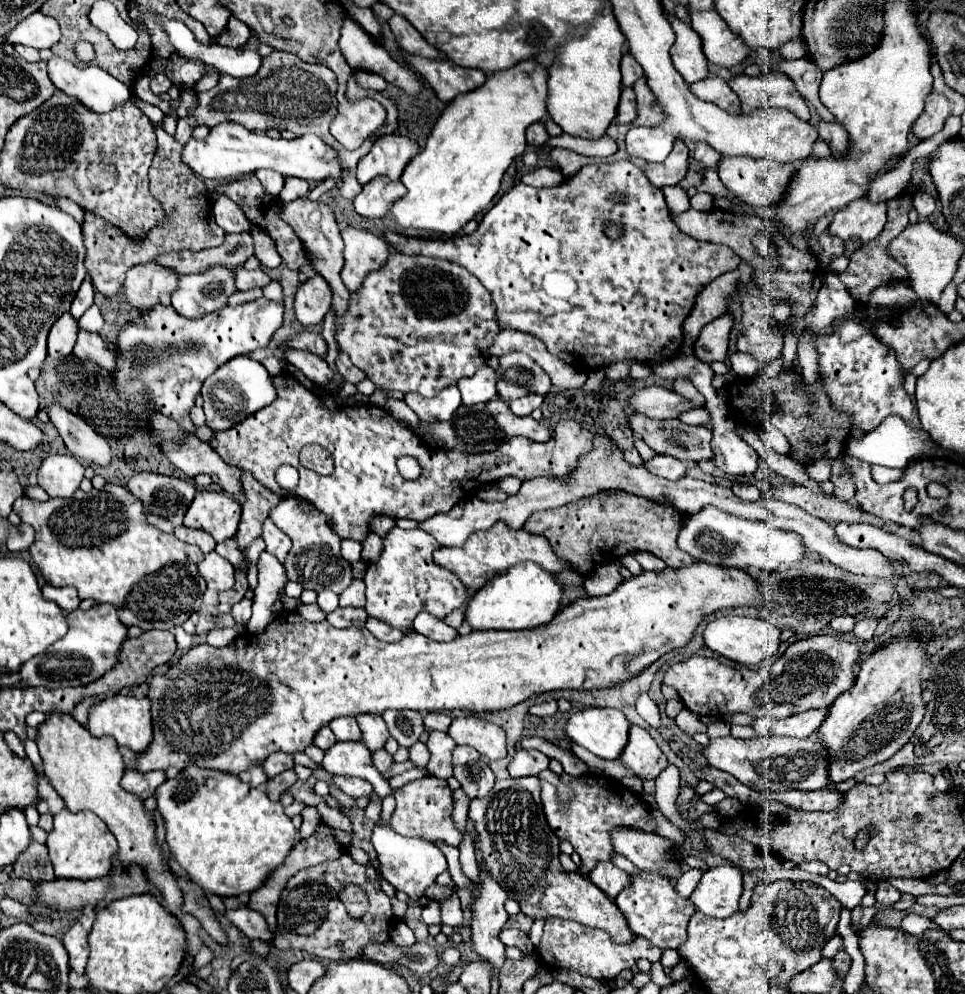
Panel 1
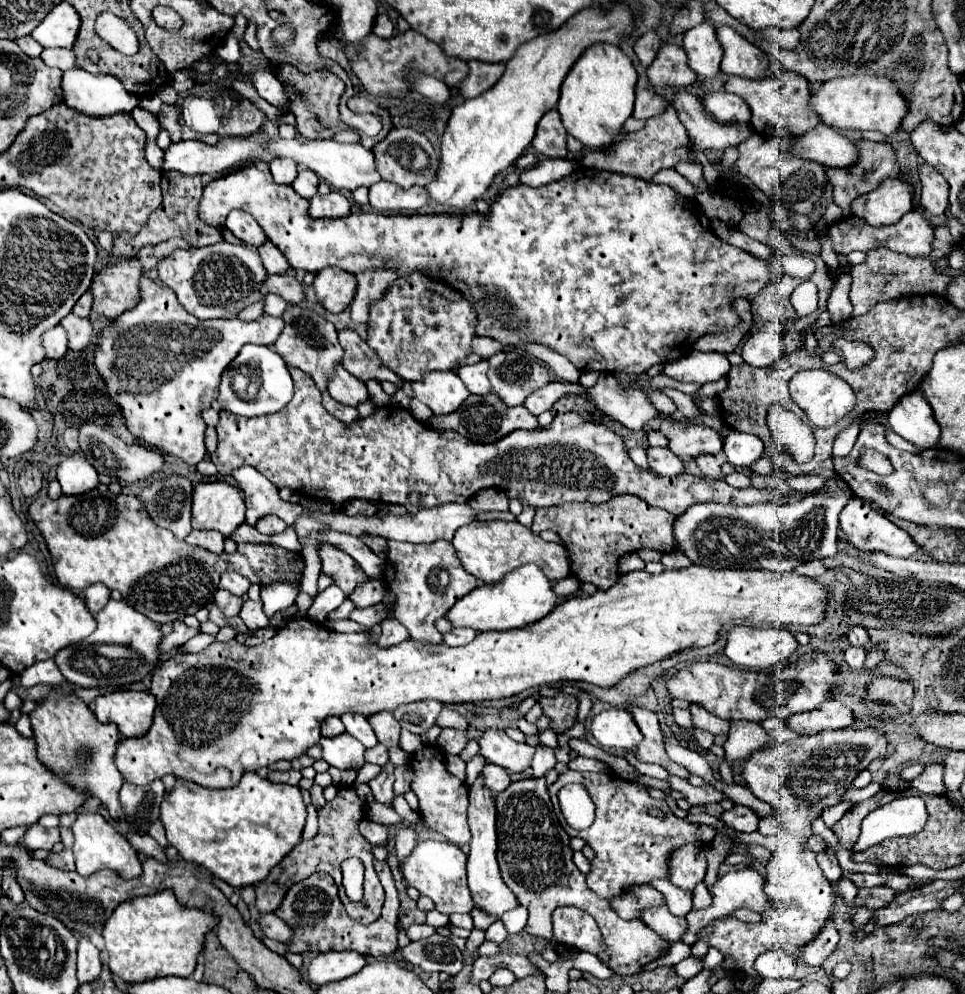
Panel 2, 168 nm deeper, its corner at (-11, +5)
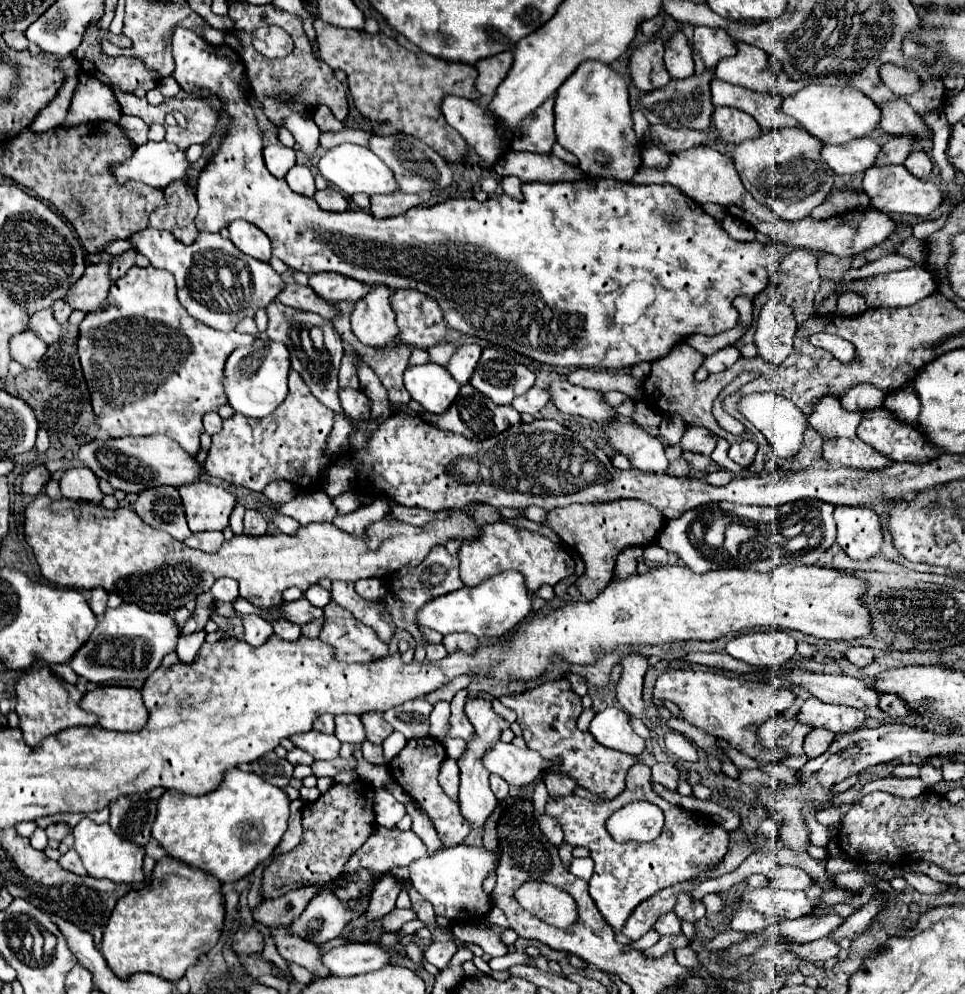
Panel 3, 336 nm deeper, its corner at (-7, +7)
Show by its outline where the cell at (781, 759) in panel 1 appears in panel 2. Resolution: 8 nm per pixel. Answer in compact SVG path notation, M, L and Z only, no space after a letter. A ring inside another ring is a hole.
M847 727L817 733L815 737L799 737L783 745L771 745L747 759L743 779L757 799L775 809L781 825L777 833L777 851L767 865L765 883L765 893L773 901L773 907L763 915L761 923L753 925L727 917L709 923L699 935L701 939L707 937L709 945L717 947L723 955L731 955L739 973L757 975L753 963L763 951L781 947L797 953L797 949L811 941L811 937L815 937L815 933L829 921L835 893L819 869L815 853L805 847L805 841L813 835L811 821L817 819L825 807L841 803L841 797L847 787L851 787L853 779L867 769L871 761L889 755L887 745L889 741L879 729Z

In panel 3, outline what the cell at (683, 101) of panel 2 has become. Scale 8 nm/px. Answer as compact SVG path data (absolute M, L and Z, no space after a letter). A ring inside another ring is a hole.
M651 39L649 43L637 47L631 55L629 71L635 87L639 87L643 93L661 89L671 81L669 73L663 67L663 49L665 39Z

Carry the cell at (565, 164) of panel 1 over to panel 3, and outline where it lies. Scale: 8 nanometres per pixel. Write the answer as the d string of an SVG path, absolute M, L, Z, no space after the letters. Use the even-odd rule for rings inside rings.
M677 31L675 37L665 43L663 61L671 79L687 79L693 75L693 51L681 31Z

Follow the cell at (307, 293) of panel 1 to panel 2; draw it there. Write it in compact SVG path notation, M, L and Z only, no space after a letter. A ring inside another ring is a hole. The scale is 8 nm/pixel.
M325 267L315 275L315 293L329 313L341 313L355 297L357 281L351 273L339 267Z

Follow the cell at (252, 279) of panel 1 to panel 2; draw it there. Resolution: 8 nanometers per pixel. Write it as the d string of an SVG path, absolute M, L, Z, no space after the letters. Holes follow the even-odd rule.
M269 275L265 281L265 287L269 293L275 293L283 297L289 305L297 305L305 301L305 289L303 283L297 281L293 275Z

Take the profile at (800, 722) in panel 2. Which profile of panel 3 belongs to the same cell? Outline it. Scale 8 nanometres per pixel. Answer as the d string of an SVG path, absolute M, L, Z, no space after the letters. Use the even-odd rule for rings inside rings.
M813 697L803 703L797 717L803 723L811 723L813 729L825 727L837 735L839 733L851 733L851 731L859 729L865 721L865 715L857 709L829 705L829 703L823 703L819 699L813 699Z

